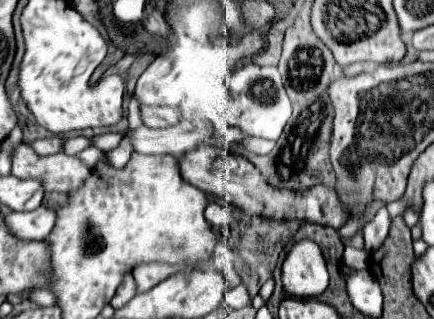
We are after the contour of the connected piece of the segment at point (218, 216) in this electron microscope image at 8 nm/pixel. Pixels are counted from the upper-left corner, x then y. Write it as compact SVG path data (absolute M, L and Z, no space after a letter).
M210 202L206 206L206 220L214 224L224 238L230 238L230 210L226 206L220 206L218 202Z

